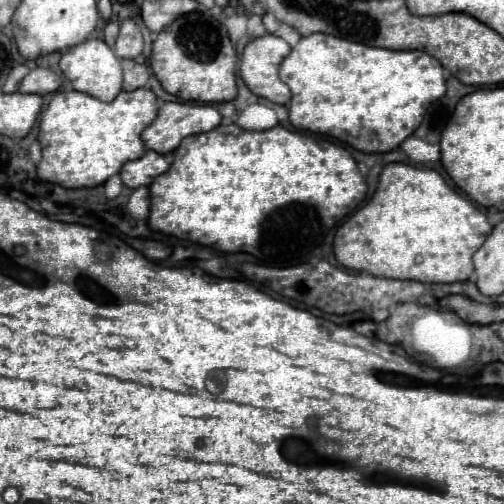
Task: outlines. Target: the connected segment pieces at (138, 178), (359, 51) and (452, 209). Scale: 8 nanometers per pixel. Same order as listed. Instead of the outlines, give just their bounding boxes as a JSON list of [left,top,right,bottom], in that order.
[[120,151,168,189],[280,33,446,153],[334,163,492,283]]

